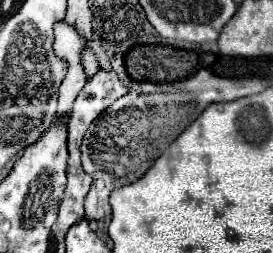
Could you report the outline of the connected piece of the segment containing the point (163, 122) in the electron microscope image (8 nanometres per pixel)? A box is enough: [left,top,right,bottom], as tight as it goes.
[82,69,252,219]

